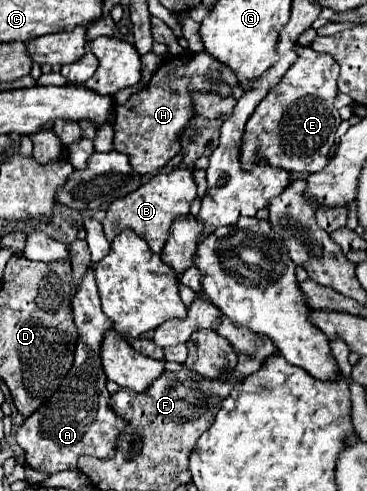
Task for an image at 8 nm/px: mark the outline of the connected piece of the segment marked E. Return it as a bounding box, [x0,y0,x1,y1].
[242,45,342,175]

